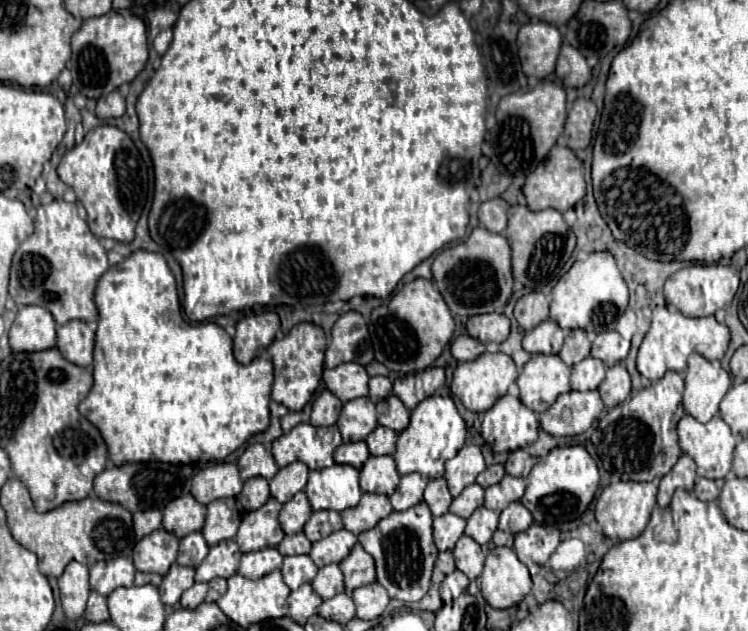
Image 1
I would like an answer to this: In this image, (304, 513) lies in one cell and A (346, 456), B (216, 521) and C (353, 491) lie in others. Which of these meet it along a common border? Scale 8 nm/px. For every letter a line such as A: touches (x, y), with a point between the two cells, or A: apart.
A: apart
B: apart
C: touches (308, 499)

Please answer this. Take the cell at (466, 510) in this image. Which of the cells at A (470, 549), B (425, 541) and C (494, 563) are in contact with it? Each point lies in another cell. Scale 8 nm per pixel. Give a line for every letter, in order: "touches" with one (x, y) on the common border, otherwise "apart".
A: apart
B: apart
C: apart

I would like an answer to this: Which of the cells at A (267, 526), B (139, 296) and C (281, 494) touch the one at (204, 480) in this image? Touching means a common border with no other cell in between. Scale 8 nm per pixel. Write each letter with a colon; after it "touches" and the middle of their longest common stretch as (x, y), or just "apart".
A: apart
B: touches (213, 462)
C: apart

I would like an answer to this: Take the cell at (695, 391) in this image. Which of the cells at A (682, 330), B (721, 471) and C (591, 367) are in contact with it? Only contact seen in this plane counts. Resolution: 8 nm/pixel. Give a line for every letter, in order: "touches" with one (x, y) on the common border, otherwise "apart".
A: touches (705, 357)
B: touches (696, 418)
C: apart

